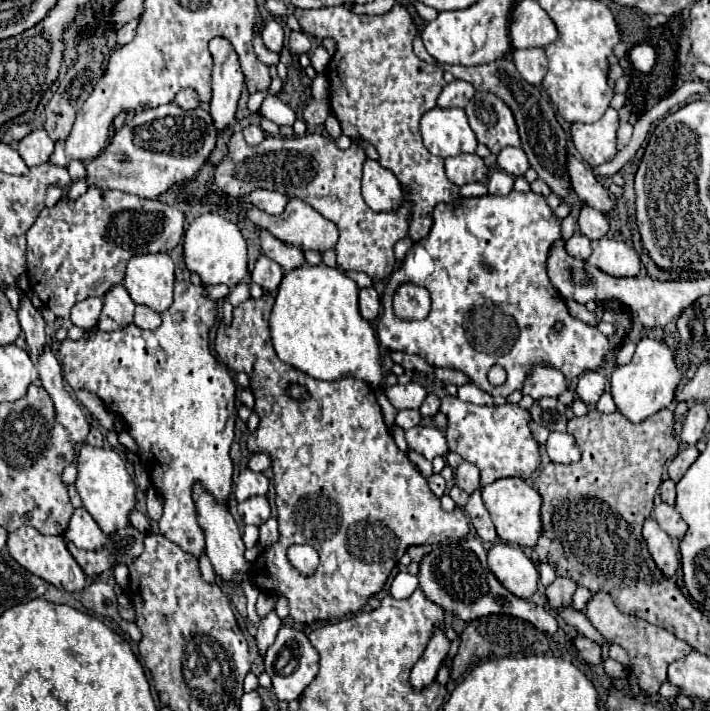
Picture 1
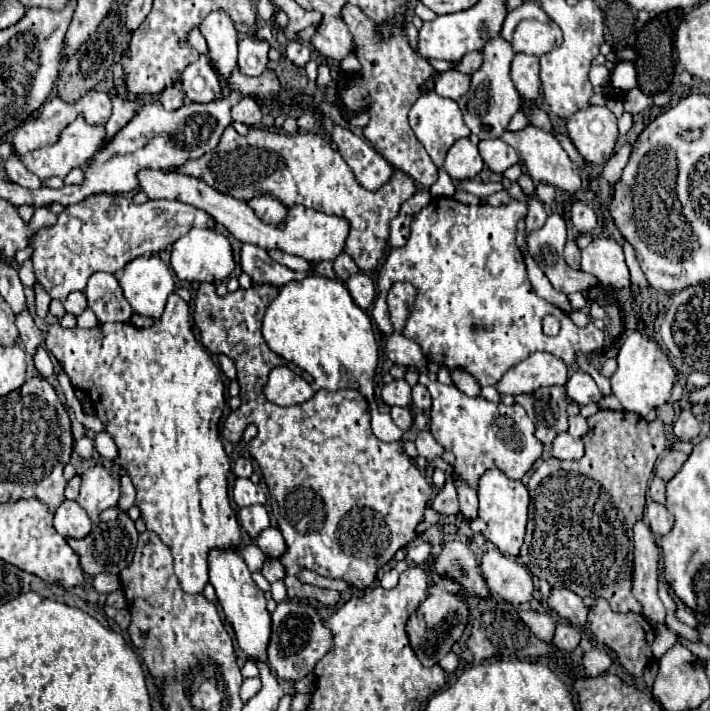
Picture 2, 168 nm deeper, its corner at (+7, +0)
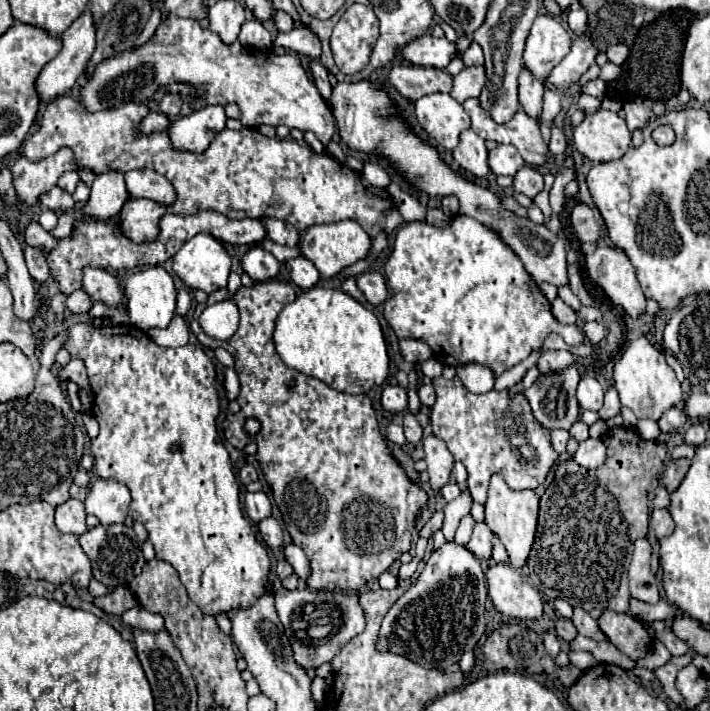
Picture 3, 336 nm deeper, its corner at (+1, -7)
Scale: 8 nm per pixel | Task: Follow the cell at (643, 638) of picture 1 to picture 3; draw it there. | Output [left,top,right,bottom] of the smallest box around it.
[598,610,652,660]

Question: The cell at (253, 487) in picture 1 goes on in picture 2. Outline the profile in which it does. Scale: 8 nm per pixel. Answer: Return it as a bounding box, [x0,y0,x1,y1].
[232,479,266,507]

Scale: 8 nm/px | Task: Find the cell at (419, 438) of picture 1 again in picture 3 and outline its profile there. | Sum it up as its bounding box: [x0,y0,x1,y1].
[422,434,454,494]

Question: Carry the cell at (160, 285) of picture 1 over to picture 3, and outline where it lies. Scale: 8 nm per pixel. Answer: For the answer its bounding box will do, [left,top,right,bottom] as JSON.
[126,266,176,332]

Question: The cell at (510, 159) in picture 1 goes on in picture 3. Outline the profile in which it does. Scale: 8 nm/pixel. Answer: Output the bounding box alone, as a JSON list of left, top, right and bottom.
[488,144,524,176]

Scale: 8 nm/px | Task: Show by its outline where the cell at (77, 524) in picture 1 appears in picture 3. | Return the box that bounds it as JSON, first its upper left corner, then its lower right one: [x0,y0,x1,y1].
[56,500,86,536]

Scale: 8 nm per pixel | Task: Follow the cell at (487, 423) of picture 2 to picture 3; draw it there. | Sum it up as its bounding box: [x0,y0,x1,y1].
[430,376,558,504]

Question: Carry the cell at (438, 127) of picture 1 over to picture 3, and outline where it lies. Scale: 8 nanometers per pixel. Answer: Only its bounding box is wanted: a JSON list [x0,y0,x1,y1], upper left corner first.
[416,94,470,150]

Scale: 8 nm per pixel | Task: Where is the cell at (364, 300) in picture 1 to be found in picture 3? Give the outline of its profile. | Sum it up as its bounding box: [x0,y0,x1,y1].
[356,270,388,306]

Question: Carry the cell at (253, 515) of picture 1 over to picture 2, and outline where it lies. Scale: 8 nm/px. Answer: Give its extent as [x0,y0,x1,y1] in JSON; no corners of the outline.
[238,505,270,537]

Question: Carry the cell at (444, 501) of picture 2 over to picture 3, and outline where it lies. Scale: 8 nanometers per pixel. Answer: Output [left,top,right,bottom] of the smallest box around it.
[418,512,444,538]

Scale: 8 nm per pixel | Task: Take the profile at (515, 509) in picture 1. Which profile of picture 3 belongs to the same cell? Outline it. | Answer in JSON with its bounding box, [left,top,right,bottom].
[486,474,538,568]

